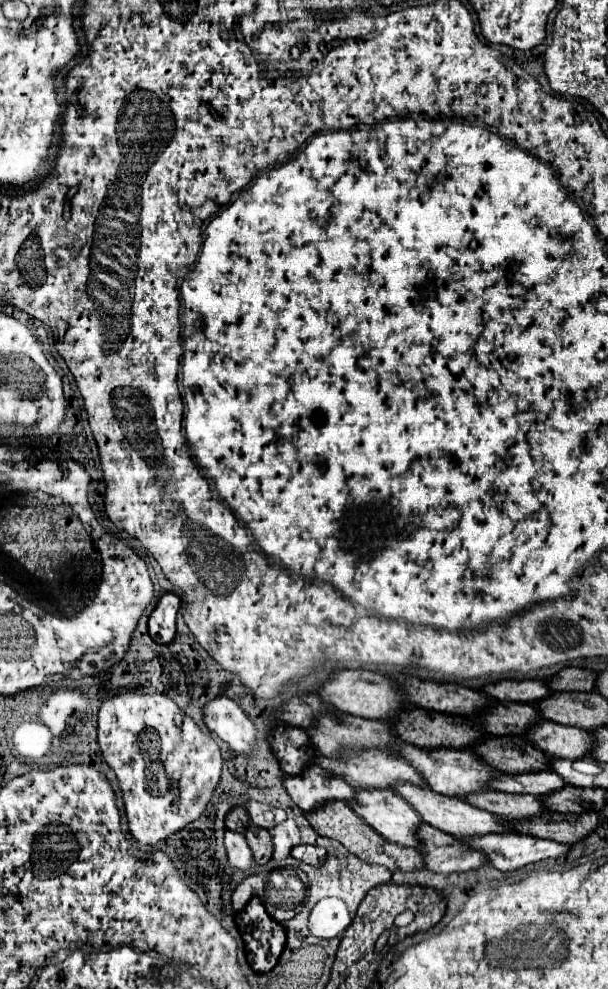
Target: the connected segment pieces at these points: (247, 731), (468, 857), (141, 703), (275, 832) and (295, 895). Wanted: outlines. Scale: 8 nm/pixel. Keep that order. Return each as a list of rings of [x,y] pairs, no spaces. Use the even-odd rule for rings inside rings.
[[[219,696],[205,706],[203,714],[207,728],[227,742],[237,754],[255,752],[257,728],[233,700]]]
[[[421,824],[419,838],[421,838],[421,852],[425,854],[427,870],[467,872],[467,870],[477,870],[483,864],[489,864],[485,854],[475,852],[463,840],[447,832],[439,832],[429,824]]]
[[[125,692],[113,696],[103,702],[99,710],[99,726],[97,726],[97,742],[101,746],[101,754],[105,762],[115,770],[119,788],[125,800],[125,812],[129,820],[129,832],[143,846],[153,846],[169,834],[185,828],[189,822],[197,820],[205,806],[209,804],[213,790],[219,784],[221,776],[221,750],[211,736],[207,736],[193,718],[185,716],[181,724],[175,722],[175,714],[179,714],[179,706],[163,694],[135,694]]]
[[[287,818],[285,822],[271,828],[271,838],[273,838],[273,848],[275,848],[273,860],[283,860],[291,854],[291,848],[299,844],[299,828],[291,818]]]
[[[293,868],[261,872],[247,876],[233,892],[233,908],[241,910],[251,896],[259,896],[269,916],[277,922],[289,920],[297,914],[297,906],[305,902],[305,884]]]

